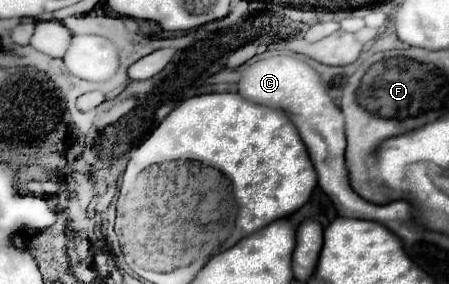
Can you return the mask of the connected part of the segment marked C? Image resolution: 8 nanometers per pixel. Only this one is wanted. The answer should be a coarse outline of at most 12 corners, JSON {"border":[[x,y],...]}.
{"border":[[291,55],[247,65],[241,97],[287,113],[339,215],[375,217],[349,185],[345,121]]}

